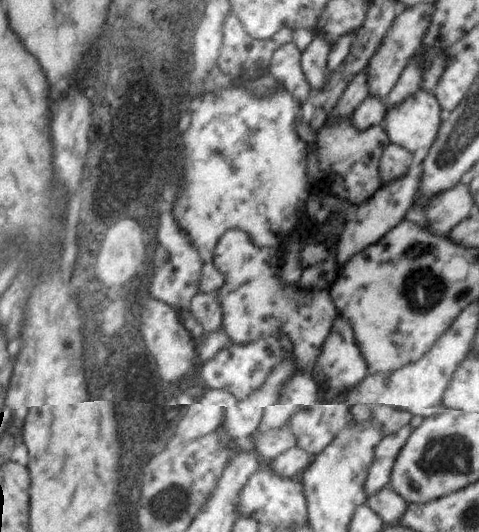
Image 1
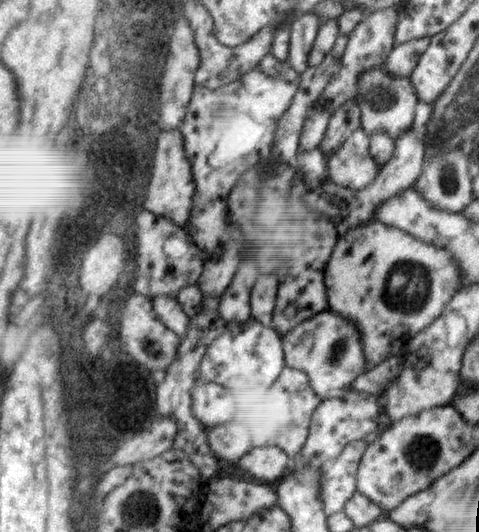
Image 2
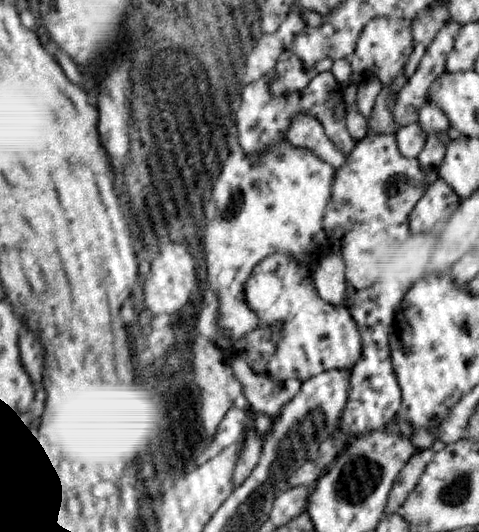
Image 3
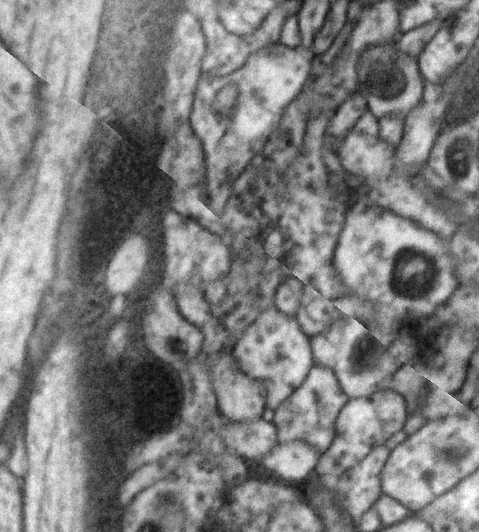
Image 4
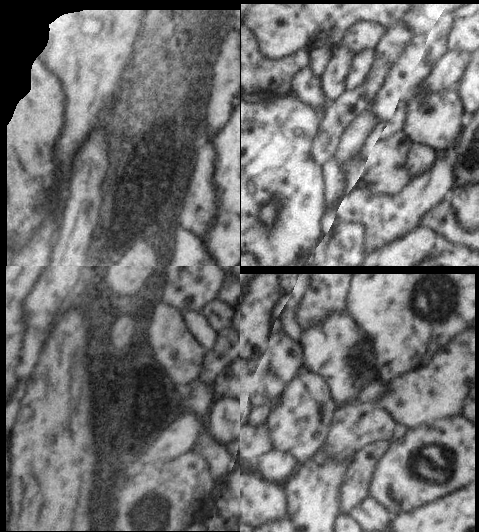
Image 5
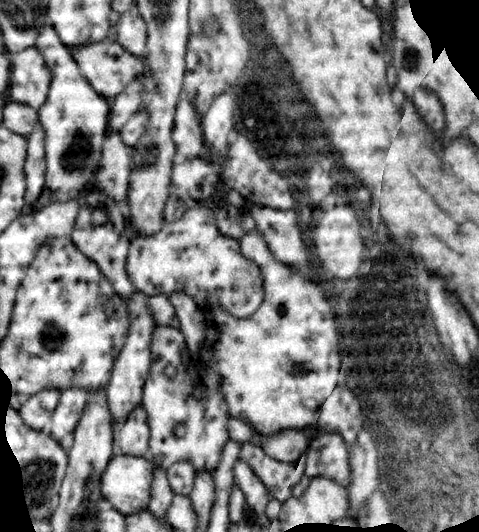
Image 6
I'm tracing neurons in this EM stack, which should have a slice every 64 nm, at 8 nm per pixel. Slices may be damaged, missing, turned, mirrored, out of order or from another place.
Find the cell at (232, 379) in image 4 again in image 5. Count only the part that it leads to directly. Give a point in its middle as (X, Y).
(230, 419)

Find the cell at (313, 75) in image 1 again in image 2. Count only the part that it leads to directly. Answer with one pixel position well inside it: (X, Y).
(303, 33)

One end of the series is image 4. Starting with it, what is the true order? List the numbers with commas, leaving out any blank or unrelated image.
4, 2, 5, 1, 6, 3

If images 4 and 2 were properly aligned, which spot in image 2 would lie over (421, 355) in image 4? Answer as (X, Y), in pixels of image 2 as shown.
(412, 369)

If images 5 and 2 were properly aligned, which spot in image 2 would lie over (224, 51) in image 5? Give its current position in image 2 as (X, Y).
(179, 34)

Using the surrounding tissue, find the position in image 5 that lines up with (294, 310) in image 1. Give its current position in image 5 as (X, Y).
(308, 315)

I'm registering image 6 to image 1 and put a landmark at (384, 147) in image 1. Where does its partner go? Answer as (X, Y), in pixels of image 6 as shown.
(152, 449)

